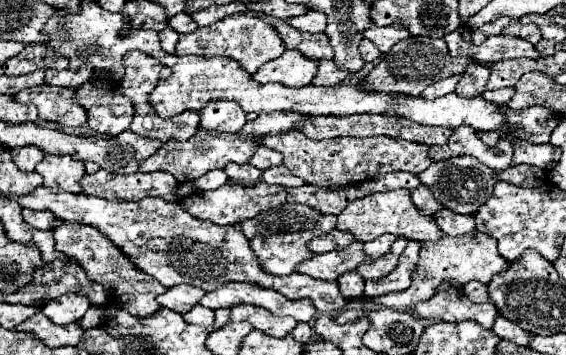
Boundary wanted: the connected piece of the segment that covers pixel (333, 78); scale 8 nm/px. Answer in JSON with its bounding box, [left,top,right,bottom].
[313,60,351,86]

